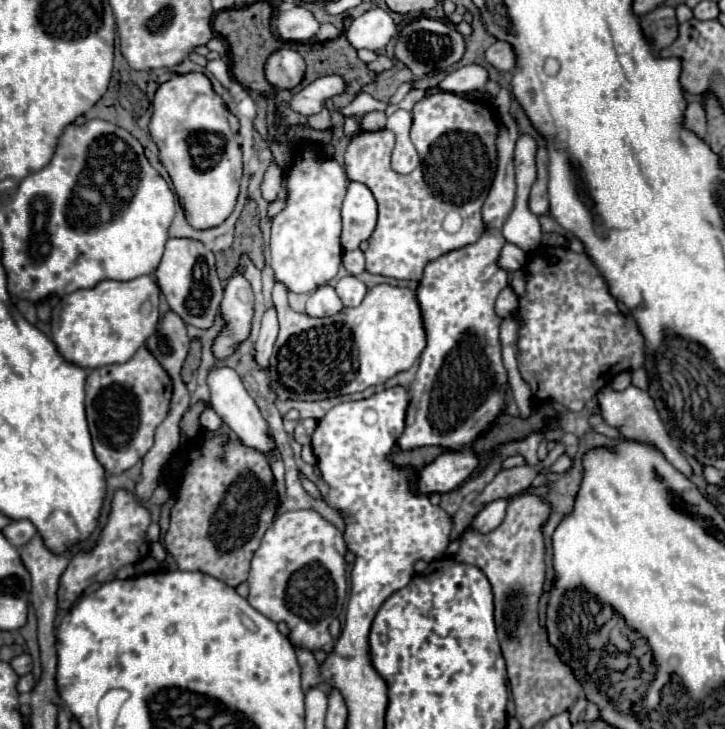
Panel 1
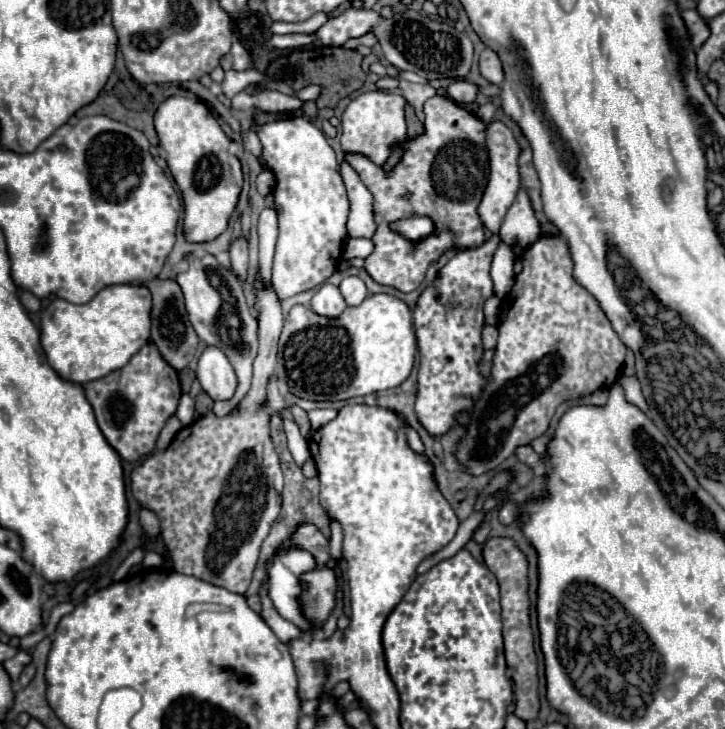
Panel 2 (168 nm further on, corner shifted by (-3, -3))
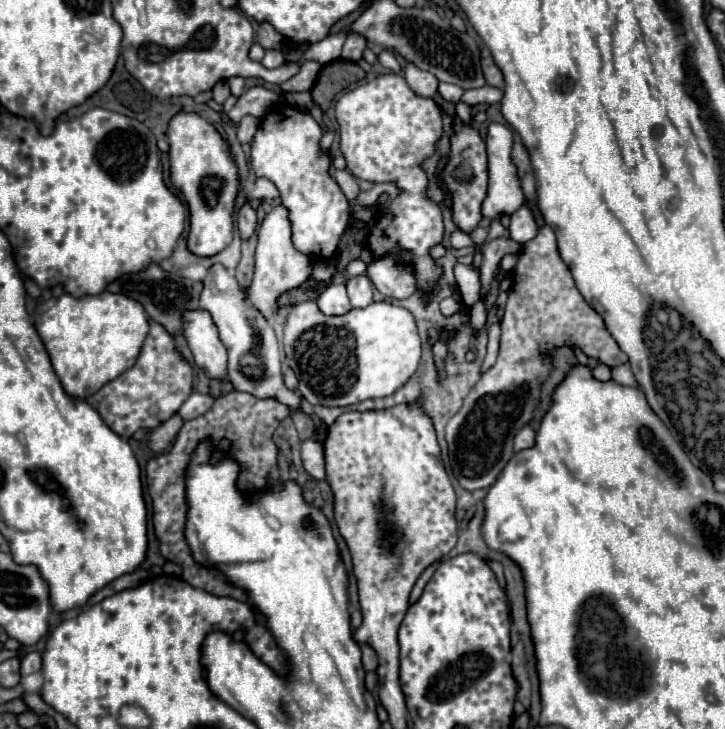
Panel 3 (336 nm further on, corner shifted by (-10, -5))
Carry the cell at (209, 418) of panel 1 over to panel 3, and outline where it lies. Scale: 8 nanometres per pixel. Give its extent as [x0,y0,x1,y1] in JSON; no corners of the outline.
[200,264,300,408]

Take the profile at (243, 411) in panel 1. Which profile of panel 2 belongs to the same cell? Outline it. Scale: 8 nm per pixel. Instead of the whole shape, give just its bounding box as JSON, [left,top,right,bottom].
[197,346,237,400]

